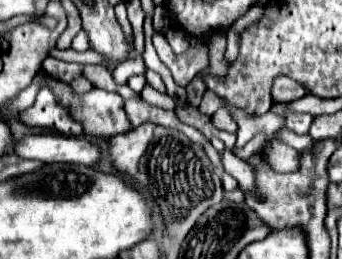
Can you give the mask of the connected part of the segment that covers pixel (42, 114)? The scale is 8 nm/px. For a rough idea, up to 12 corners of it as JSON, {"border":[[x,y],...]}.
{"border":[[43,86],[21,122],[79,136],[83,128]]}

